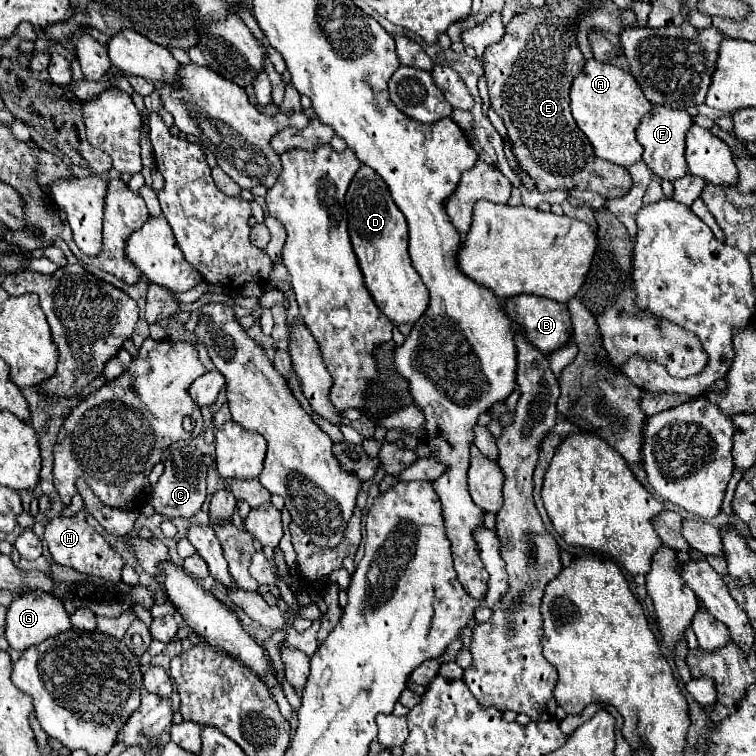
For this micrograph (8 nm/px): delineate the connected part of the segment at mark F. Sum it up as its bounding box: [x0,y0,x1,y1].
[637,106,693,180]

